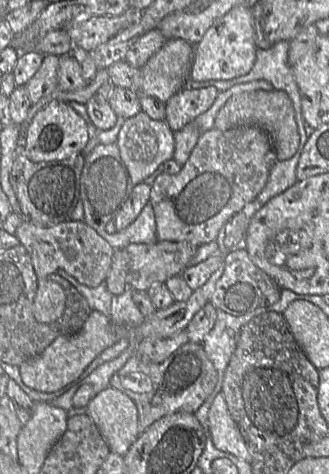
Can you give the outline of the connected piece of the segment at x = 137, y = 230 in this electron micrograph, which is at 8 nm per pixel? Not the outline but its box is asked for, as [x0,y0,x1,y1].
[83,204,156,249]

